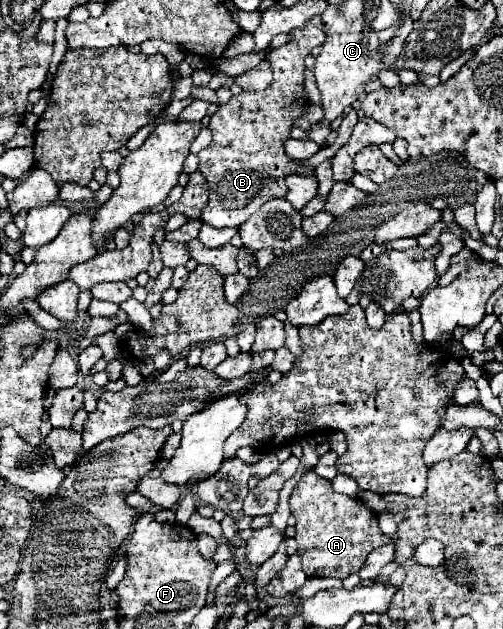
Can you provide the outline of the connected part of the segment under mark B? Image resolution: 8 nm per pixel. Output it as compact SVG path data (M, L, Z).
M315 16L305 24L301 30L291 32L291 40L281 48L271 48L269 62L273 64L273 82L263 92L241 92L239 96L233 96L227 104L219 106L219 110L211 116L209 130L213 134L213 140L207 148L203 148L199 158L199 172L209 182L209 204L201 212L201 220L213 228L237 228L241 226L265 200L271 198L283 198L285 188L285 176L287 174L305 174L311 176L313 168L303 168L291 162L291 158L283 152L283 142L289 138L289 130L293 126L293 118L303 114L303 104L307 104L303 94L303 72L305 72L305 56L325 42L325 32L321 18Z

